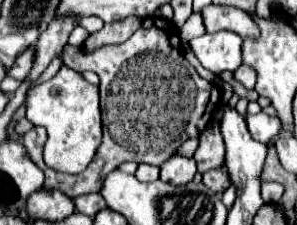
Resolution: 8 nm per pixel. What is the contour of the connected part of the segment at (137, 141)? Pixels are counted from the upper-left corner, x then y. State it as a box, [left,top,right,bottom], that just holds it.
[19,16,221,198]

